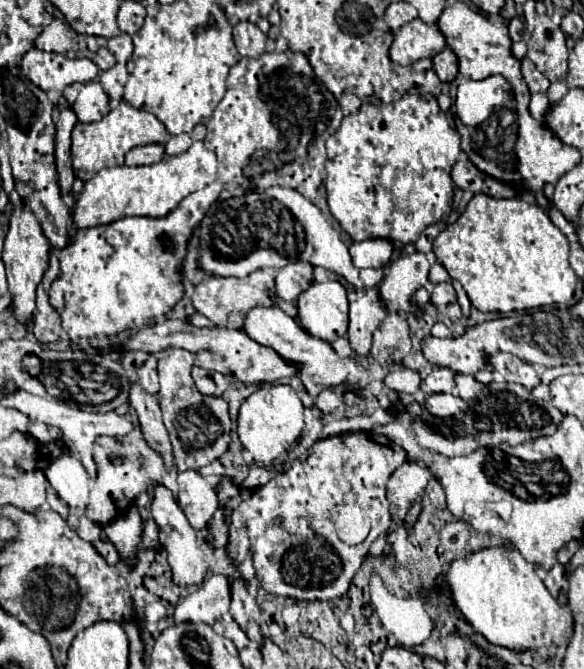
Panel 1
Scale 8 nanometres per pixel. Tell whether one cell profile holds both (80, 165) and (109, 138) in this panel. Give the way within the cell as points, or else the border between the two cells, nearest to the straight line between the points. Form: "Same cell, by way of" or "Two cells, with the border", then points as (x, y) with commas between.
Same cell, by way of (93, 148), (96, 141)

